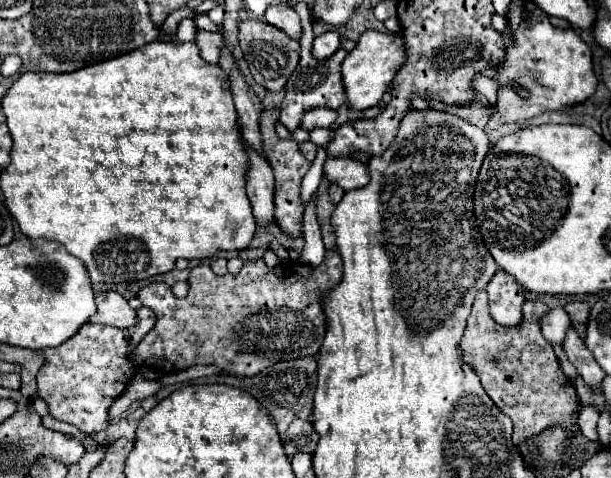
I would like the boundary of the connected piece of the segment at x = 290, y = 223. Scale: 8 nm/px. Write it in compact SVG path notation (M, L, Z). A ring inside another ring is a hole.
M278 107L276 109L266 109L260 117L260 133L262 133L262 151L274 171L274 179L276 179L276 187L274 187L274 217L280 225L280 229L288 235L298 237L302 233L302 215L304 209L300 205L300 183L302 177L308 173L310 169L310 161L304 159L304 155L298 151L298 145L292 139L280 139L274 131L274 123L278 121Z

